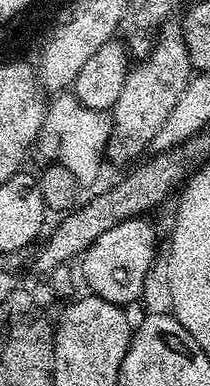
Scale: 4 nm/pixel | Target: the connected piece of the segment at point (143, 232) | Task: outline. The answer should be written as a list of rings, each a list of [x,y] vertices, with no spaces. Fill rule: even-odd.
[[[136,218],[113,226],[106,234],[101,234],[93,246],[89,246],[81,257],[83,276],[94,295],[105,302],[128,306],[143,292],[147,284],[147,275],[151,272],[151,263],[155,260],[157,244],[154,223],[147,218]]]

